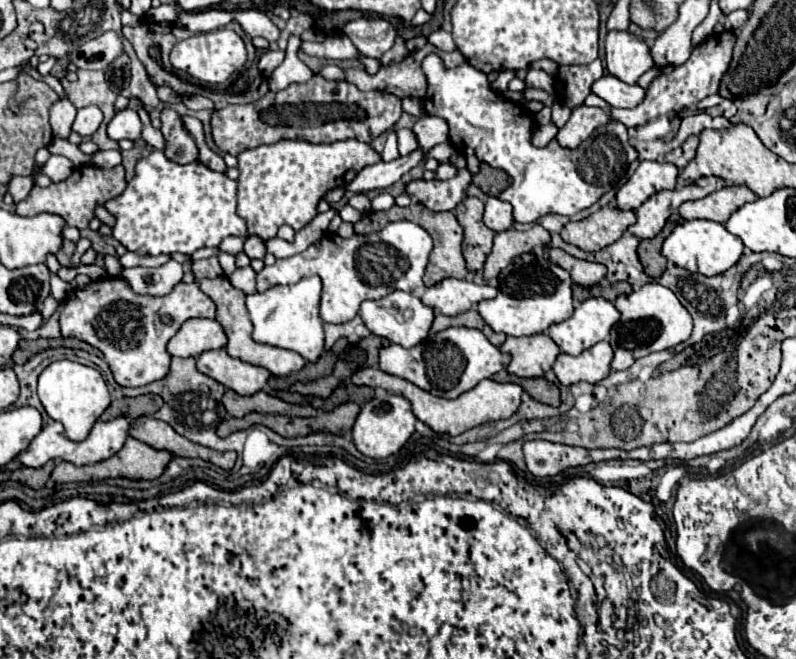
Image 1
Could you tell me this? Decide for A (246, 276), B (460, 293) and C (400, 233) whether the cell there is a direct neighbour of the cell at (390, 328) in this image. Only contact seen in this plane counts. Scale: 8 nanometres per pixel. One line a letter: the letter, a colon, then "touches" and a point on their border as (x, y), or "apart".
A: apart
B: touches (427, 306)
C: touches (382, 297)

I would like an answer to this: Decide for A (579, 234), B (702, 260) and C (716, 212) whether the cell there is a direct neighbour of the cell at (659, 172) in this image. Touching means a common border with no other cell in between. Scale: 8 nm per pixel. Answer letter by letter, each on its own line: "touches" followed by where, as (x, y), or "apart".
A: touches (623, 209)
B: apart
C: apart

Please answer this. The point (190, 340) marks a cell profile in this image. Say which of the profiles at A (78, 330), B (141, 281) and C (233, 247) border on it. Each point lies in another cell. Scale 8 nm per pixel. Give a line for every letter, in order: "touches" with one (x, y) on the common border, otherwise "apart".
A: touches (178, 330)
B: apart
C: apart

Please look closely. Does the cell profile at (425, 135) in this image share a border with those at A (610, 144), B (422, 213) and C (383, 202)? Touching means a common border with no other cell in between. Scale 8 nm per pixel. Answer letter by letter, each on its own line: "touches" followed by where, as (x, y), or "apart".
A: touches (442, 119)
B: apart
C: apart

